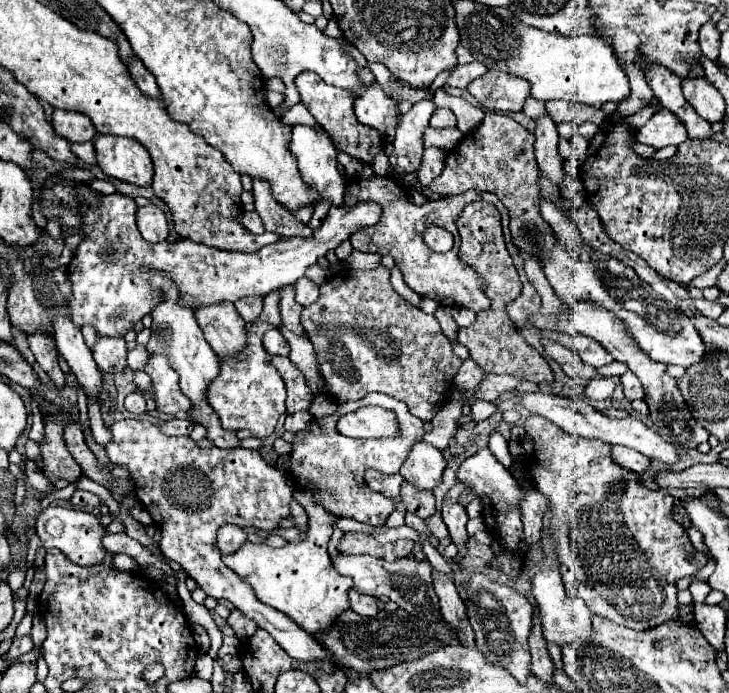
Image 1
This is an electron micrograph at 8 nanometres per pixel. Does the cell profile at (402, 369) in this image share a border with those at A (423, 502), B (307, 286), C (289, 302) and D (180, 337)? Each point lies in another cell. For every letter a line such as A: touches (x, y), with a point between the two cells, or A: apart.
A: apart
B: touches (316, 299)
C: touches (301, 323)
D: apart

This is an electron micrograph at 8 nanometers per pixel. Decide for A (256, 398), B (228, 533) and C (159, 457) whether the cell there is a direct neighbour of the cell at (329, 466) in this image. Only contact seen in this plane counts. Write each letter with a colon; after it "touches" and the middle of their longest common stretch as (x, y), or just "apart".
A: apart
B: apart
C: touches (291, 479)

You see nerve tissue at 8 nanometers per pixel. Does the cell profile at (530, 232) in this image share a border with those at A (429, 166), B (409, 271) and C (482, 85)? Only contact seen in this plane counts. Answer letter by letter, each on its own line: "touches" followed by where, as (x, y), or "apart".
A: touches (441, 171)
B: touches (482, 191)
C: touches (497, 111)

